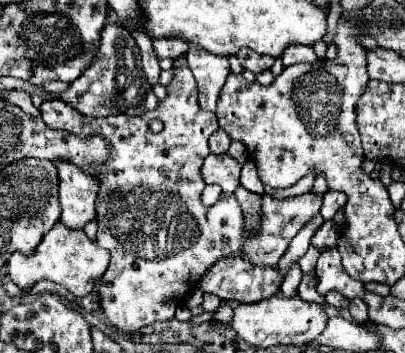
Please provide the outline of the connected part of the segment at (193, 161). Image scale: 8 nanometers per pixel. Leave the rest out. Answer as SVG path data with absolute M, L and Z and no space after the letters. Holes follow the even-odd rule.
M185 55L177 57L173 63L173 79L165 87L167 97L159 101L157 109L147 111L139 117L129 115L111 115L105 119L83 117L73 111L63 101L47 101L41 105L41 119L47 127L57 131L75 133L79 137L101 135L109 143L109 159L103 165L95 167L95 179L99 181L97 203L95 203L95 221L99 225L95 243L111 251L111 263L99 285L99 305L111 325L125 333L137 333L141 327L151 325L155 321L169 321L175 315L175 309L185 305L187 293L195 289L199 277L221 257L229 255L229 251L243 251L243 257L251 263L259 265L277 265L279 257L287 251L291 240L303 225L319 213L323 197L307 191L297 197L289 197L283 201L275 201L269 195L263 197L263 221L257 233L247 233L243 229L241 207L233 195L222 194L213 207L205 207L201 203L201 191L205 187L199 169L203 159L209 155L207 139L213 131L219 129L215 113L201 111L199 107L199 91L193 73L189 71ZM151 119L163 121L163 131L153 133L147 129Z

